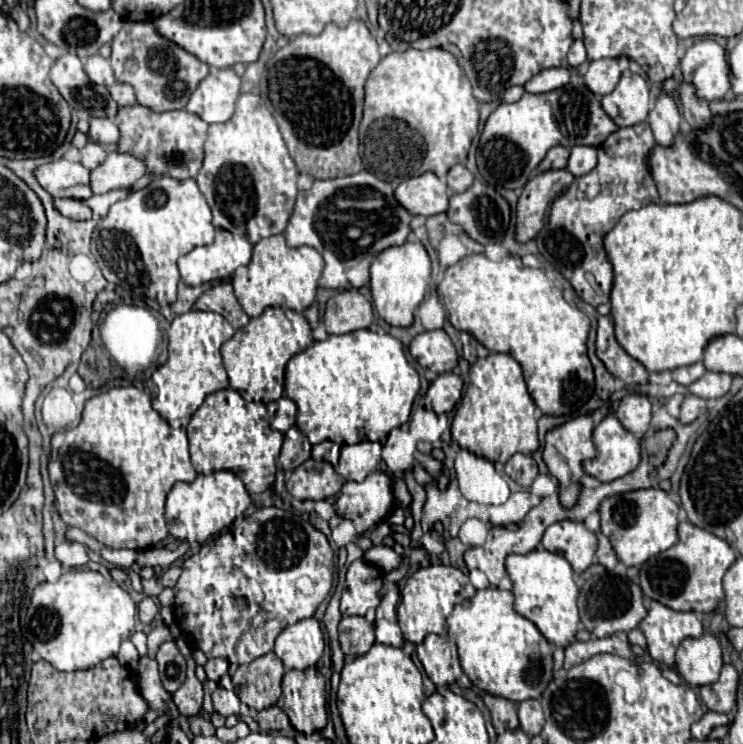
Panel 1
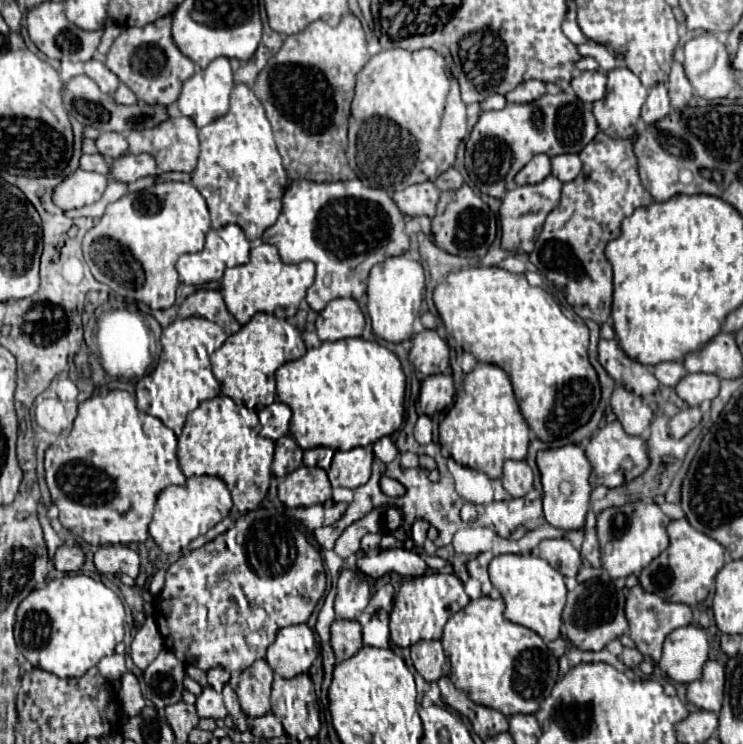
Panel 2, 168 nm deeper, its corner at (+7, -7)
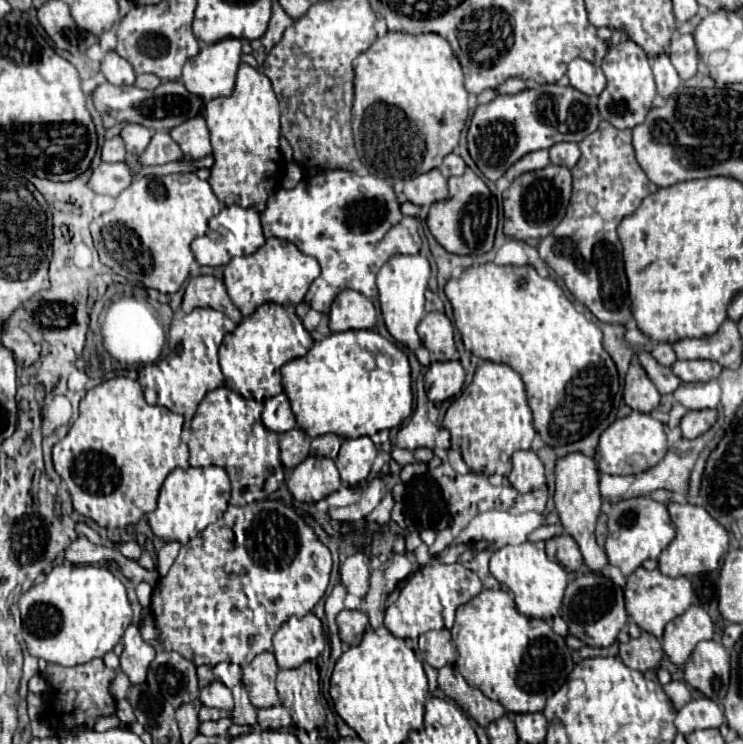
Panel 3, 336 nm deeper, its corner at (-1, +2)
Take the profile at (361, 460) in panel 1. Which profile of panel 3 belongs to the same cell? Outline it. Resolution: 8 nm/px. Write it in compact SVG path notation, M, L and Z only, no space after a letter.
M361 436L355 440L343 440L339 458L335 460L341 480L345 480L351 486L365 482L375 462L375 456L377 456L377 450L369 436Z

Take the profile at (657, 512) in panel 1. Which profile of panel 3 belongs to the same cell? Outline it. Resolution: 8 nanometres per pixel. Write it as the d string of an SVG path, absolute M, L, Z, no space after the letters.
M627 498L613 504L607 522L609 534L605 540L605 552L611 566L617 566L625 576L635 572L647 558L659 558L661 550L675 538L675 526L667 514L667 506L651 498Z

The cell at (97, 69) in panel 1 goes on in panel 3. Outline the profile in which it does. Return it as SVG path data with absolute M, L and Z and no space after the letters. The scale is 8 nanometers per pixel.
M109 52L105 56L105 60L101 62L101 74L107 78L107 82L115 86L133 84L137 78L133 66L125 58L121 58L117 52Z

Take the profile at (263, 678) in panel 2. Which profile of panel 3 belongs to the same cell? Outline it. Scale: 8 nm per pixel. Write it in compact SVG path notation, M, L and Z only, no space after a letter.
M263 652L253 658L253 662L243 668L243 686L249 694L249 700L255 708L275 706L279 702L275 690L275 676L279 668L271 652Z

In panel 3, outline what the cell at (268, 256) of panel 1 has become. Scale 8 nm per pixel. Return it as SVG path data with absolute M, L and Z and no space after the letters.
M269 238L255 254L231 258L231 262L225 266L223 282L227 286L233 304L241 310L243 318L247 318L265 302L275 302L283 306L299 304L317 276L319 264L313 256L299 252L299 248L291 242Z

